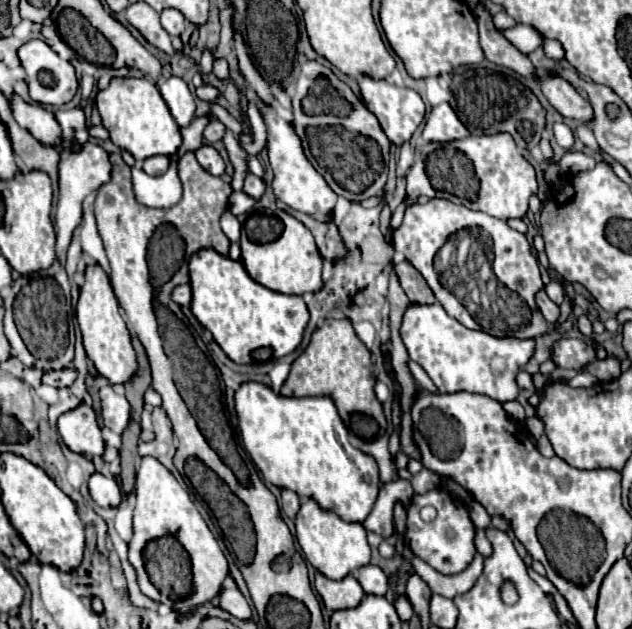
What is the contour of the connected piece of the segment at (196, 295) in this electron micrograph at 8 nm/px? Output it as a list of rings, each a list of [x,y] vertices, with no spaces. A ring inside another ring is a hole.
[[[212,249],[194,253],[188,269],[192,285],[190,309],[234,363],[252,363],[250,353],[258,347],[270,347],[276,359],[296,351],[308,323],[308,309],[302,297],[276,293],[258,285],[240,261],[232,261]]]

